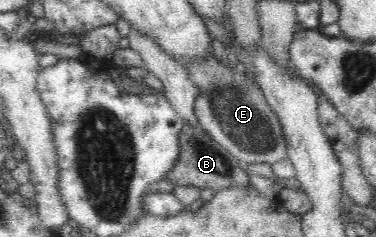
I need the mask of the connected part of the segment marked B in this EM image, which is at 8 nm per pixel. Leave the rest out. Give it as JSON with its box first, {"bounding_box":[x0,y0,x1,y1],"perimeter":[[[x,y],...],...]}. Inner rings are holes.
{"bounding_box":[162,120,249,188],"perimeter":[[[187,120],[182,122],[179,137],[178,160],[172,164],[172,168],[162,176],[162,180],[172,186],[194,186],[198,188],[230,188],[232,186],[248,186],[249,180],[244,165],[235,158],[226,148],[217,144],[210,135],[200,126],[190,124]]]}

